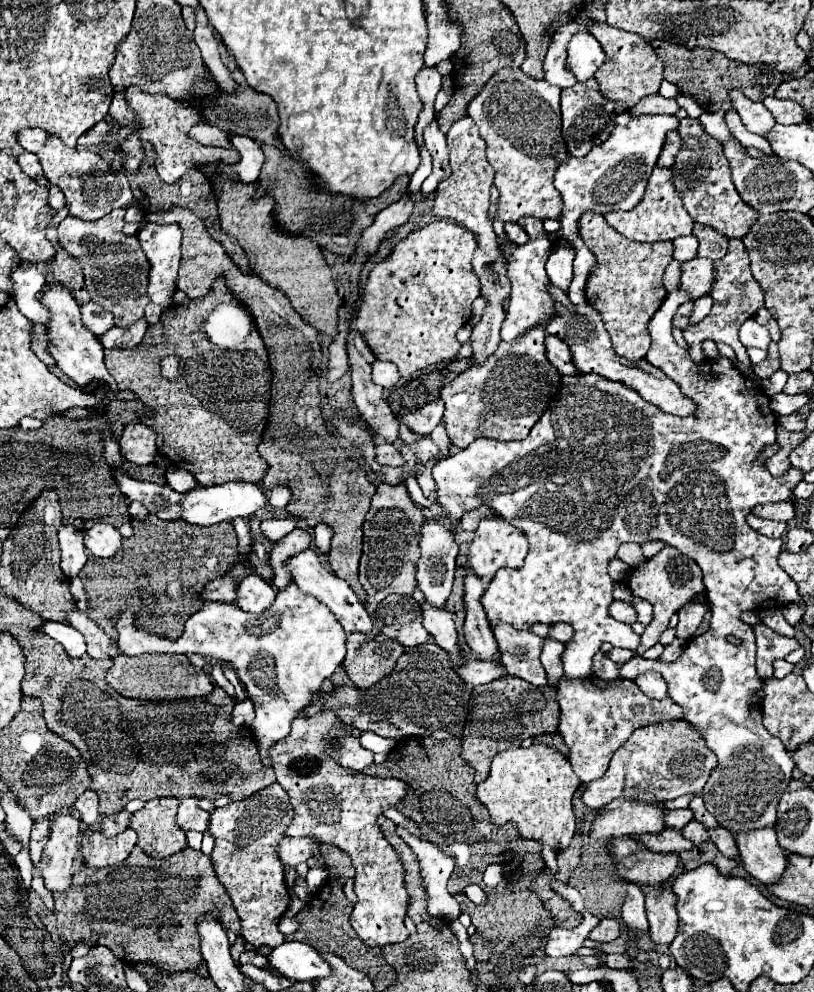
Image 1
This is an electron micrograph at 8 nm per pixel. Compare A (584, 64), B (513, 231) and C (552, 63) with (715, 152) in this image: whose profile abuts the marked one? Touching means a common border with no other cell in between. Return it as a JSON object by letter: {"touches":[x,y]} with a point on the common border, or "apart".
{"A":"apart","B":"apart","C":"apart"}

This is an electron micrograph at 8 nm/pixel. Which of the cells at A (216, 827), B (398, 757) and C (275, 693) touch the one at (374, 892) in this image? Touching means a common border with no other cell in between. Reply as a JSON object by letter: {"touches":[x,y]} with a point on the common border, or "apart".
{"A":{"touches":[291,804]},"B":{"touches":[395,778]},"C":{"touches":[280,738]}}

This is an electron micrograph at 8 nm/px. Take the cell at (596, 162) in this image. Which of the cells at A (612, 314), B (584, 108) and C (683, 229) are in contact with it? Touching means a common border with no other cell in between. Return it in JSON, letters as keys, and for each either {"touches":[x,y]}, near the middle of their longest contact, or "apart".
{"A":{"touches":[588,248]},"B":{"touches":[601,143]},"C":{"touches":[639,201]}}

